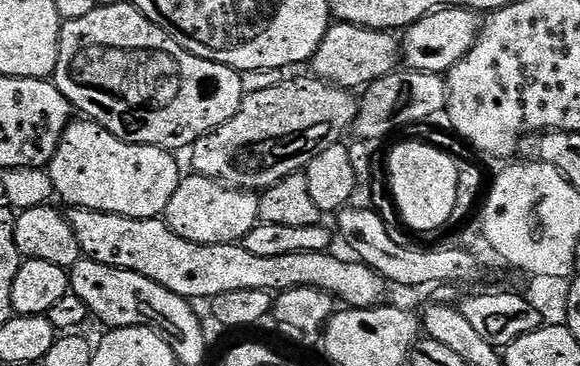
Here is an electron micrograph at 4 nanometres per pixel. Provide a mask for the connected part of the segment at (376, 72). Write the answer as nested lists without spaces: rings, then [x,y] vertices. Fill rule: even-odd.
[[[336,21],[329,26],[322,45],[310,61],[310,68],[312,67],[311,74],[325,83],[334,83],[345,89],[364,89],[369,83],[397,70],[401,59],[402,43],[393,32],[375,31],[369,27]]]

